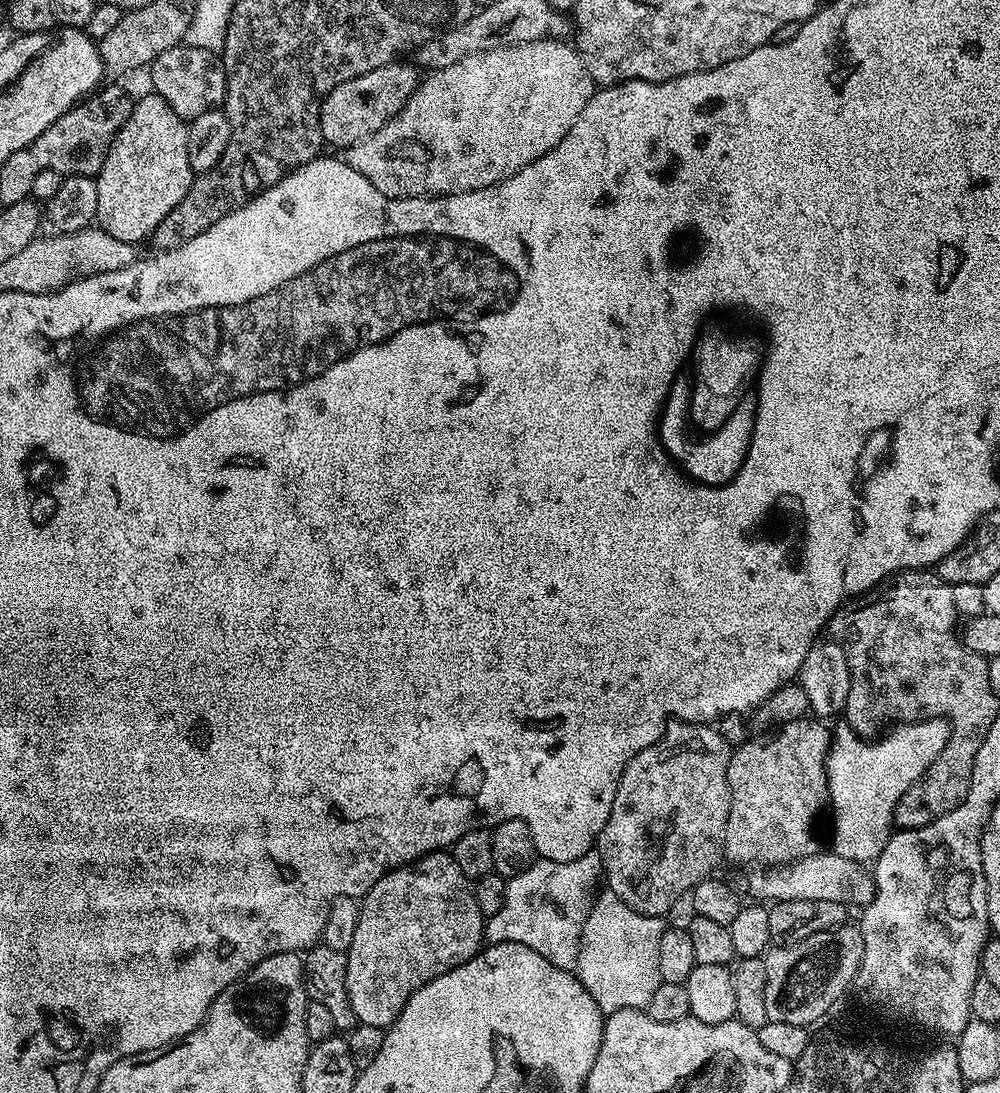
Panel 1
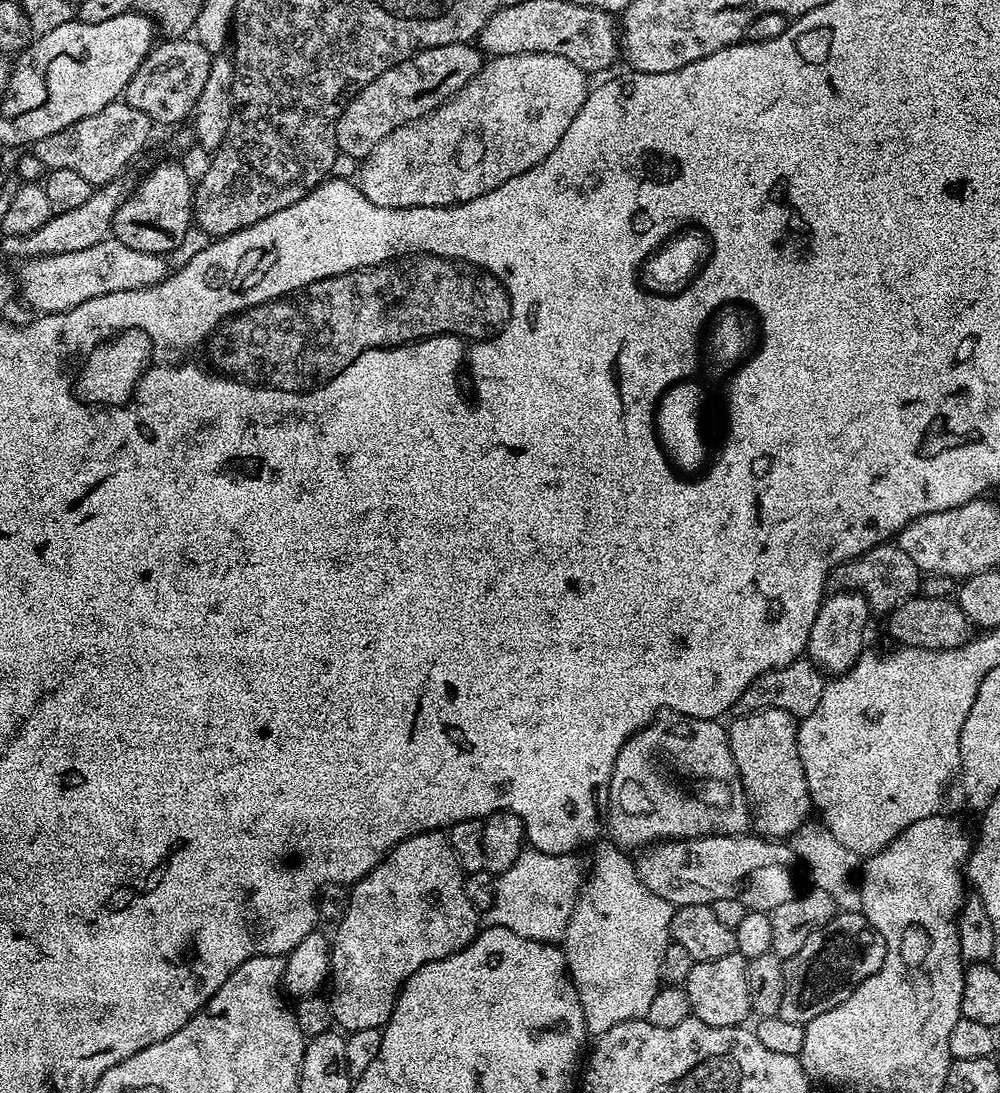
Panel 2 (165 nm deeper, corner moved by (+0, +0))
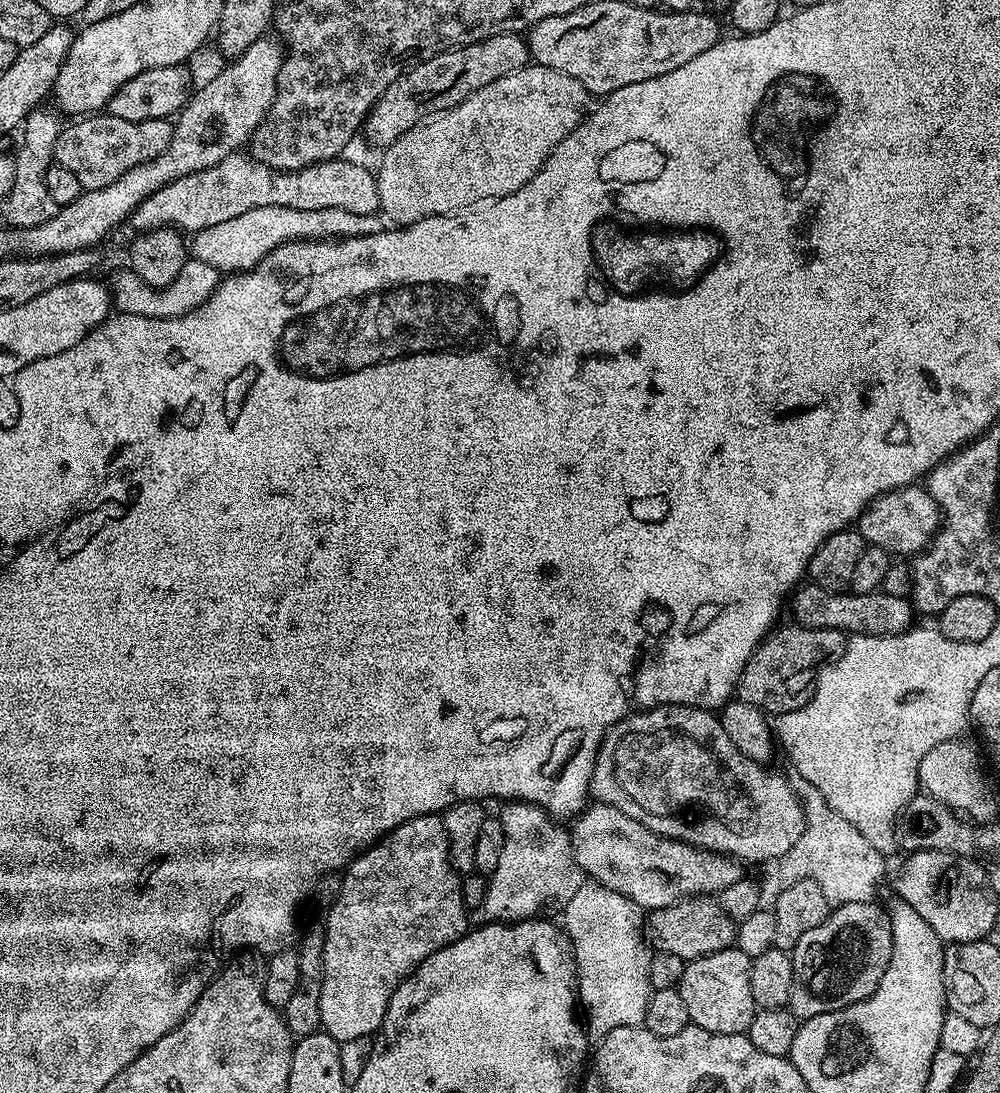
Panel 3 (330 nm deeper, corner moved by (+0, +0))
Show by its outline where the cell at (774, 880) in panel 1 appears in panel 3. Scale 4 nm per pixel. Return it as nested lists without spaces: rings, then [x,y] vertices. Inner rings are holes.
[[[589,803],[571,824],[572,849],[585,877],[629,896],[645,910],[670,906],[687,896],[716,896],[742,878],[741,861],[651,832],[613,804]]]

